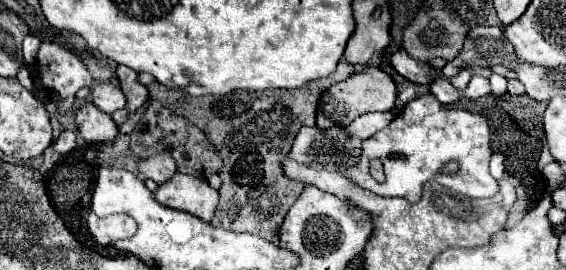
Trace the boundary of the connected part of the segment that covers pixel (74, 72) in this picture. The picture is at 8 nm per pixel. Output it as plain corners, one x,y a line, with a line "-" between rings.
49,41
41,43
35,67
39,73
39,83
45,89
57,93
59,115
71,113
77,99
77,91
93,83
91,73
73,53
67,53
67,49

